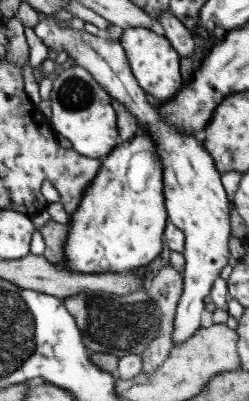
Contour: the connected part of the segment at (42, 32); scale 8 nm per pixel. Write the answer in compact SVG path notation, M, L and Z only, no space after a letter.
M45 18L39 20L32 30L35 35L41 39L42 43L47 47L48 51L54 49L57 53L61 49L65 49L68 58L73 59L71 66L79 66L86 69L92 78L110 95L110 101L121 103L121 107L125 107L125 111L129 111L129 115L133 115L133 119L137 121L138 129L145 131L145 135L149 135L149 139L153 141L153 148L157 154L157 161L161 163L161 182L162 194L166 211L166 216L184 236L184 271L182 272L182 292L180 293L173 318L173 329L171 334L172 347L185 341L191 337L195 330L199 328L199 315L203 308L203 297L210 294L213 281L219 277L219 271L227 265L229 249L227 249L227 238L229 237L229 214L231 203L226 195L226 191L220 182L220 174L211 160L209 152L205 151L203 145L198 144L195 136L185 134L177 125L167 124L161 115L151 103L147 102L145 91L137 85L133 74L131 73L124 49L117 39L111 40L99 35L93 36L84 30L67 30L57 26L57 19Z

